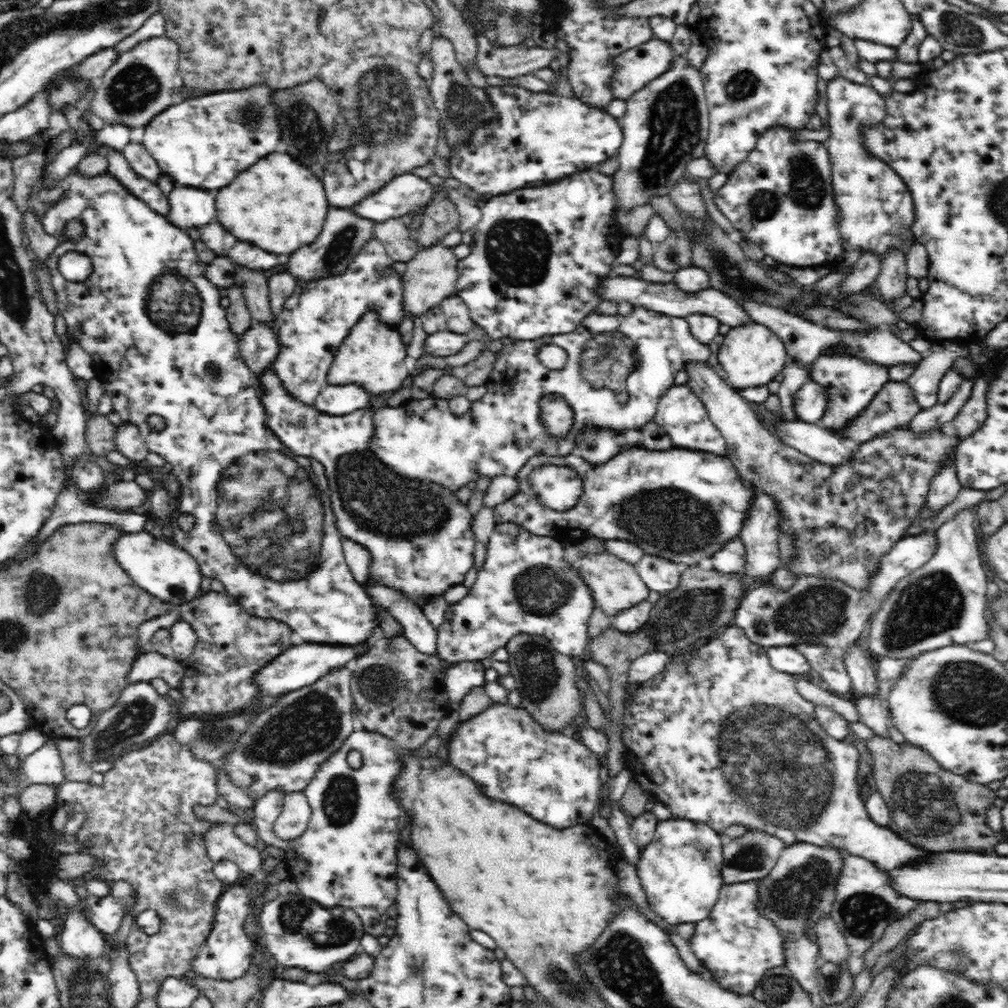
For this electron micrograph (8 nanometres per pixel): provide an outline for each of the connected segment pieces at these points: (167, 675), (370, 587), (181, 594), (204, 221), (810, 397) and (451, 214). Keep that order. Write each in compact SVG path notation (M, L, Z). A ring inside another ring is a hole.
M152 650L149 653L139 653L128 672L126 684L139 682L152 682L153 679L162 679L168 688L177 688L184 676L184 665L175 658L166 658L164 655Z
M367 578L366 592L374 596L380 606L386 606L388 612L402 624L405 637L422 654L437 654L437 630L430 625L421 607L412 599L390 587L380 586L374 578Z
M146 530L124 533L115 540L112 552L116 552L116 560L132 576L136 585L172 606L186 604L200 592L203 574L198 562L186 550L162 541L153 533Z
M175 186L167 197L170 205L168 219L179 229L196 229L216 221L215 190Z
M813 379L794 394L794 411L798 421L808 424L819 424L825 414L826 402L825 387L818 385Z
M449 198L433 200L421 214L420 228L414 236L424 246L431 247L442 236L457 229L459 218L457 206Z

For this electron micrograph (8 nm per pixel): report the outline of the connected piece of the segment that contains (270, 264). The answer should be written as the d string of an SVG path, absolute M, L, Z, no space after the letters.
M237 240L228 254L233 262L248 268L258 269L261 272L272 272L279 269L277 254L270 254L270 251L260 250L258 245L248 242Z

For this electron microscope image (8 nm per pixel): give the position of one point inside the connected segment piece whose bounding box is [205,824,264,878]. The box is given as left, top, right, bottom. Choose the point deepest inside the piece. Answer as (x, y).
(222, 843)

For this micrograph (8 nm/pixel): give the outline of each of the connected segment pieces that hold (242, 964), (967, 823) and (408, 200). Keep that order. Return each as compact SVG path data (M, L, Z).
M244 884L232 885L228 888L218 903L215 904L215 915L210 934L199 950L199 955L191 962L191 970L200 977L232 980L246 974L253 961L254 944L245 933L245 920L249 916L248 890Z
M875 733L866 740L866 746L874 759L871 775L873 783L890 808L892 822L888 828L902 839L927 852L991 852L1000 836L992 832L985 822L984 814L992 806L994 800L994 794L986 786L943 769L929 753L914 744L908 742L899 744L892 741L890 737Z
M413 173L394 177L382 189L357 202L350 210L365 219L384 222L422 208L439 187L432 187Z

